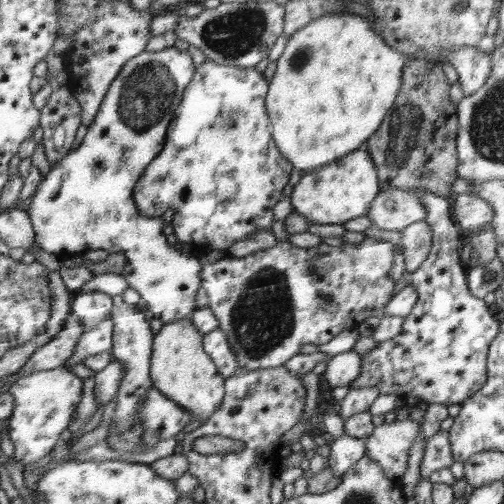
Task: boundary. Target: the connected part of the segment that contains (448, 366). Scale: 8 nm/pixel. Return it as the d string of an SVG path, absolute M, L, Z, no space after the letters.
M425 188L412 190L425 204L428 216L425 221L433 232L433 243L426 260L414 272L410 273L409 283L418 293L417 303L405 316L401 333L390 340L380 342L374 349L361 356L361 371L354 382L348 384L349 388L360 388L368 385L377 386L379 394L398 394L398 396L416 396L419 404L461 404L472 397L474 393L485 385L488 380L488 354L489 346L500 333L498 320L490 314L484 300L474 295L469 286L466 286L466 276L460 266L460 240L456 226L450 218L450 202L440 194Z

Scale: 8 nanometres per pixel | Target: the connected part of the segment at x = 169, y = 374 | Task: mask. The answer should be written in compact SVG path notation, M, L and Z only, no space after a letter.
M191 315L164 323L158 334L154 335L153 368L150 374L153 375L152 386L189 411L195 420L206 420L222 406L226 378L205 350L204 335L194 326Z

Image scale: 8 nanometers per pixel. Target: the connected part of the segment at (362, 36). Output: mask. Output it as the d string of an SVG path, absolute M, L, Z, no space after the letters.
M348 12L316 19L288 37L284 53L276 62L275 74L269 81L266 106L276 146L293 168L305 175L360 148L364 140L380 128L401 90L409 56L394 51L371 22Z

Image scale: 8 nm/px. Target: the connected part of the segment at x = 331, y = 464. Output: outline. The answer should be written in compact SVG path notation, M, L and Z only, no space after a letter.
M346 432L335 438L330 445L332 448L328 457L328 470L332 476L348 473L365 457L365 440L350 436Z

